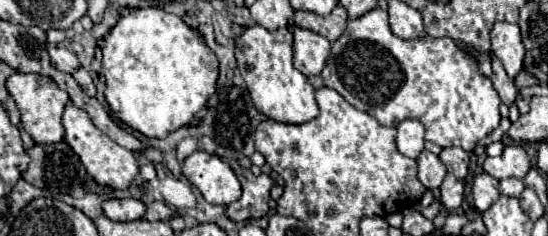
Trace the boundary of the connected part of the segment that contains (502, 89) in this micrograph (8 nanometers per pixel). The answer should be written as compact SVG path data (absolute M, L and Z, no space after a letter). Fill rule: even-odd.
M491 56L491 64L493 64L491 80L493 80L493 84L495 84L497 92L499 92L499 98L503 100L503 104L511 106L515 102L515 98L517 98L517 88L513 84L513 80L507 76L507 72L503 70L503 64L499 62L497 56Z

